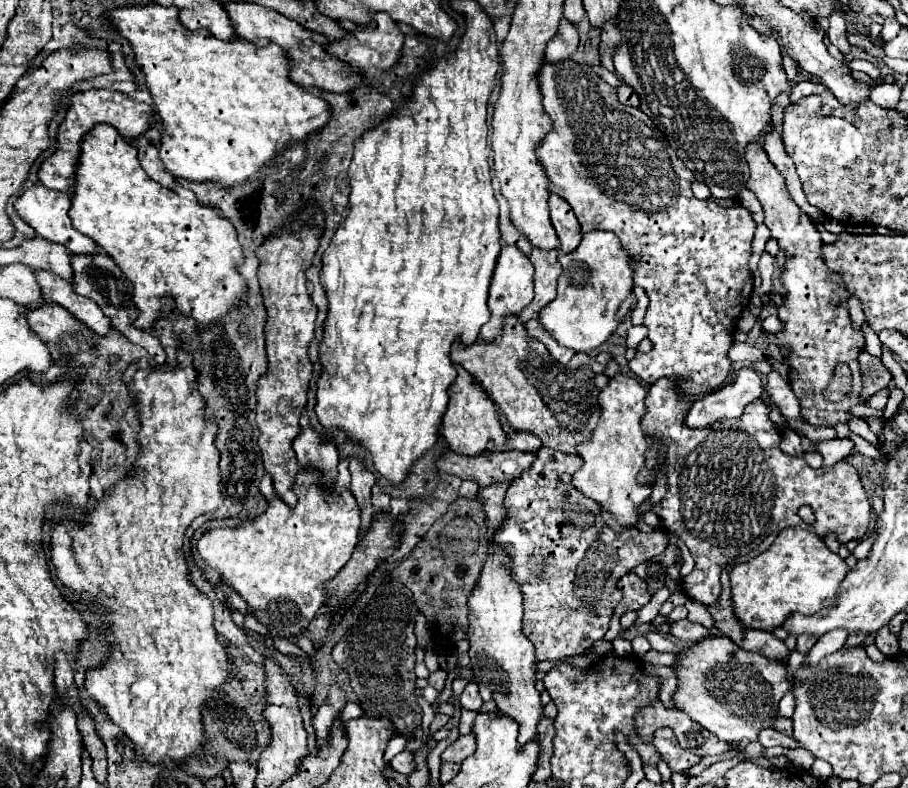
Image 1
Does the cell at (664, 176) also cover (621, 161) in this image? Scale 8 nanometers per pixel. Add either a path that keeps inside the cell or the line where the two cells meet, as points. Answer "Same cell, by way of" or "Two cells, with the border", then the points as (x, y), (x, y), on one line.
Same cell, by way of (648, 169)

